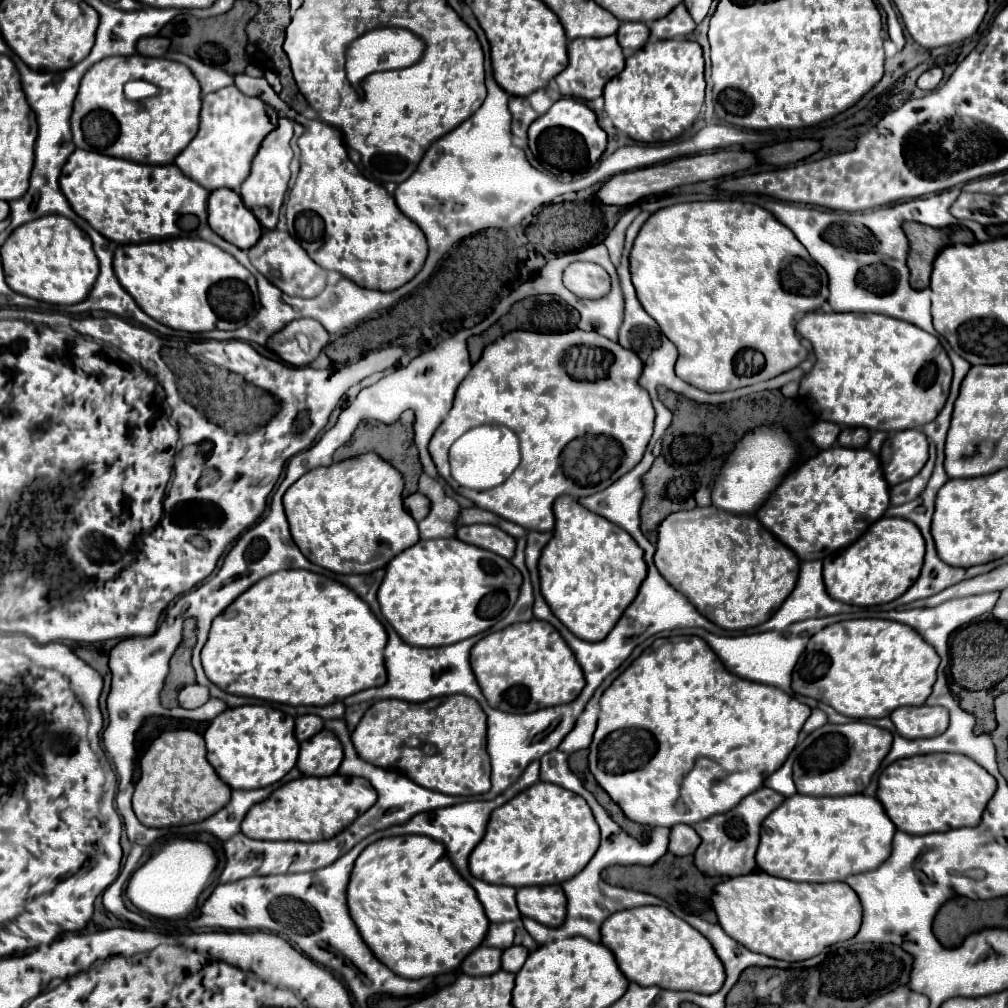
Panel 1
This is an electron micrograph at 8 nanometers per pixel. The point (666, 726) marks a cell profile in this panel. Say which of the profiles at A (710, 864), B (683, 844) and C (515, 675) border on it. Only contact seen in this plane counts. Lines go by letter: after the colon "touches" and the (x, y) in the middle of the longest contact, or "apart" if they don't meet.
A: touches (728, 809)
B: touches (681, 823)
C: apart

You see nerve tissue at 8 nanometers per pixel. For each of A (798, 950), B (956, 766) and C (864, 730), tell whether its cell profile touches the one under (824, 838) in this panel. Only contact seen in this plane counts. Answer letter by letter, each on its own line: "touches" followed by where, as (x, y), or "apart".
A: touches (797, 881)
B: touches (886, 813)
C: touches (829, 796)

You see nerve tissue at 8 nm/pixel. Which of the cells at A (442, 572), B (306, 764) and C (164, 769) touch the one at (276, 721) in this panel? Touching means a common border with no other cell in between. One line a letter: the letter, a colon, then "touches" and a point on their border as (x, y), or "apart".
A: apart
B: touches (298, 754)
C: touches (211, 764)

